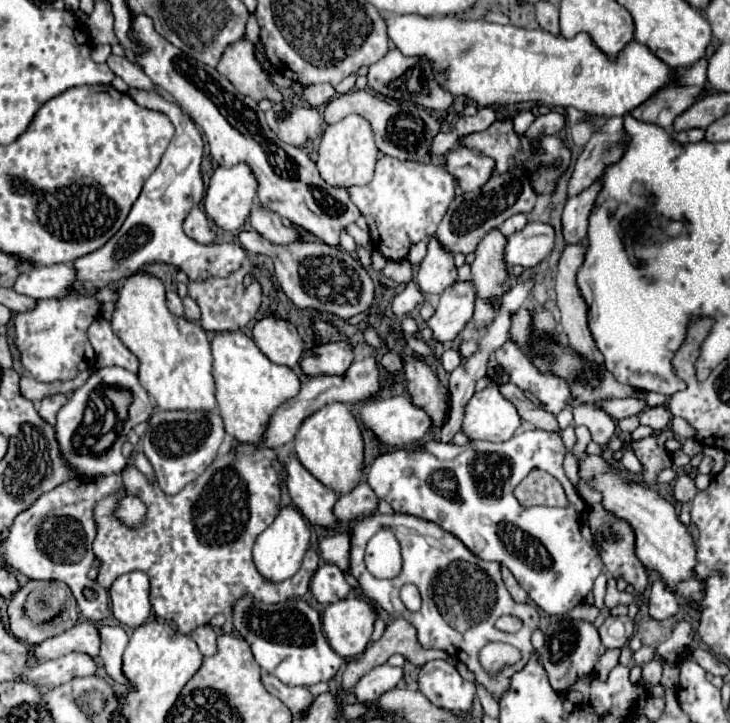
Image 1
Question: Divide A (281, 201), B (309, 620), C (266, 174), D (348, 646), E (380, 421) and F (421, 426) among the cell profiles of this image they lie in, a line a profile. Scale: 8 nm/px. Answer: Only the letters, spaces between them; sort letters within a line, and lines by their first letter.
A C
B
D
E F

